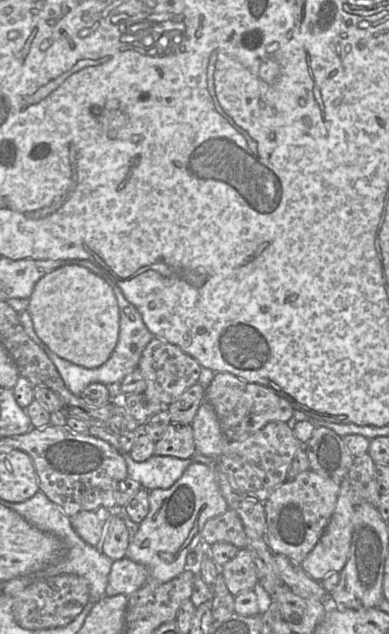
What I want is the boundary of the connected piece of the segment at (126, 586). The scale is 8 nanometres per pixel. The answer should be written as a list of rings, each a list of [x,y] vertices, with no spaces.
[[[125,556],[113,560],[108,584],[105,589],[106,596],[123,594],[129,596],[140,589],[149,579],[148,569]]]

